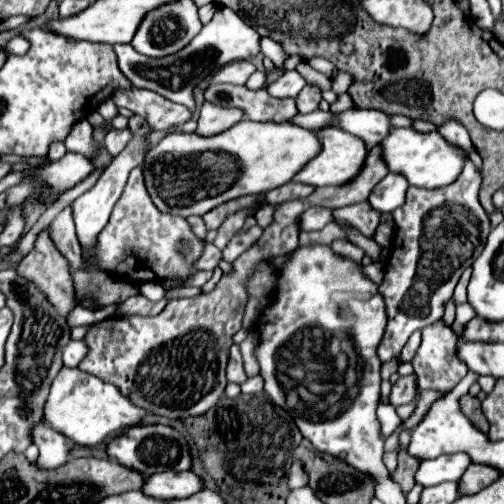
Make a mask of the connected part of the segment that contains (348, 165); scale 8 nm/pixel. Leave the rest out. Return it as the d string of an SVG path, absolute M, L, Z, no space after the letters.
M327 128L317 132L319 140L321 140L321 154L315 156L297 176L293 176L295 182L301 184L309 184L309 186L337 186L337 184L347 184L347 180L355 180L355 176L359 176L359 168L363 168L363 160L367 158L367 144L363 144L363 140L351 136L349 132L341 132L339 128Z

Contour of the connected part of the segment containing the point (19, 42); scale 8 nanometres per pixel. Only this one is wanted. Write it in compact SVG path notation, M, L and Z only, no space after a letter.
M15 36L15 38L5 46L5 50L11 52L11 54L27 54L29 48L31 48L31 44L29 44L29 40L25 40L23 36Z

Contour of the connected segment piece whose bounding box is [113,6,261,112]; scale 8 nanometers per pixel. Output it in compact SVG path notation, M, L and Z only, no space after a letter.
M217 8L213 20L203 26L203 30L177 54L165 56L165 58L147 58L135 52L131 44L115 44L115 54L119 60L119 70L127 76L127 80L137 88L147 88L153 92L159 92L171 102L187 106L191 112L195 112L195 86L209 78L215 68L221 68L235 60L249 60L261 54L261 36L255 28L245 24L231 8Z

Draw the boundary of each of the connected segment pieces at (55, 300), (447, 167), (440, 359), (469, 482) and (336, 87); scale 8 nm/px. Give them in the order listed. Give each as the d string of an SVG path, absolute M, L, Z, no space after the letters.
M49 226L39 232L33 250L21 260L21 264L17 266L17 272L29 284L35 284L39 288L39 292L43 292L43 296L47 296L47 300L51 300L51 304L57 308L57 312L61 316L67 316L67 312L75 306L75 294L73 294L73 282L71 282L71 274L69 274L69 264L63 258L63 254L55 248L55 244L51 240L51 234L49 234Z
M395 128L381 142L383 156L391 172L403 174L411 186L417 188L443 188L455 182L463 170L463 164L469 160L469 152L457 144L447 142L439 132L417 132L413 128Z
M439 320L437 324L423 328L421 346L419 346L419 350L417 350L417 354L411 362L413 368L415 368L415 374L417 374L419 392L423 392L423 390L439 390L439 392L453 390L469 370L467 364L457 360L457 356L459 356L457 354L457 334L449 324Z
M471 464L459 482L461 492L463 494L477 494L479 490L483 490L491 482L495 482L497 476L501 476L501 472L495 472L495 468L487 468L487 464L483 464L483 466Z
M339 72L337 76L331 78L331 90L333 90L335 94L343 94L343 92L347 92L349 84L351 84L351 76L347 76L347 74L343 74L343 72Z

